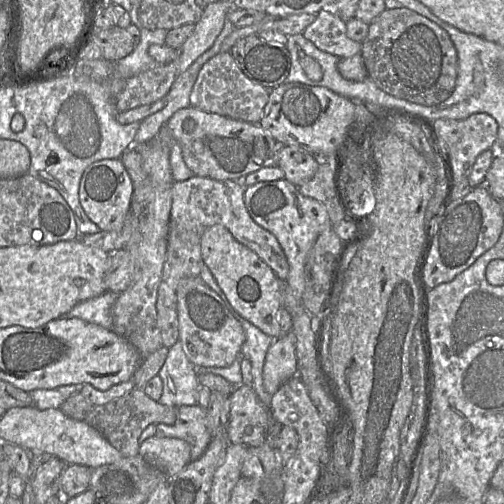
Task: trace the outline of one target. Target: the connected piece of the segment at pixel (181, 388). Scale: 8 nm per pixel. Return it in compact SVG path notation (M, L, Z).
M180 340L168 349L159 376L163 389L158 402L164 406L176 407L197 405L200 383L195 366L187 359Z

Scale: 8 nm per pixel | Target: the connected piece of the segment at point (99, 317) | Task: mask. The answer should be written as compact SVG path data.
M106 291L102 295L82 301L66 317L79 318L107 329L113 329L112 307L120 293Z

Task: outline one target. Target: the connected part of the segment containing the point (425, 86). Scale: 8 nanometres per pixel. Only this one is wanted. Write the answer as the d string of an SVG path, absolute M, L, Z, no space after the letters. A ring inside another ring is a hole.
M402 7L384 10L369 25L361 55L368 76L385 93L422 106L435 106L454 92L457 50L449 34L426 17Z

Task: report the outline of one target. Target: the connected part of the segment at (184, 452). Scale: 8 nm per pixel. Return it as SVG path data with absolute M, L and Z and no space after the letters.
M157 435L140 443L138 455L169 477L177 474L191 461L189 443Z

